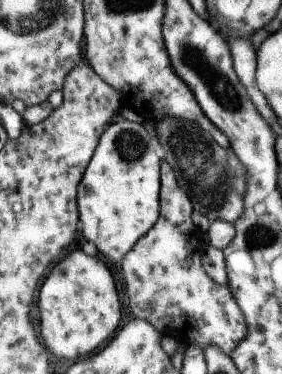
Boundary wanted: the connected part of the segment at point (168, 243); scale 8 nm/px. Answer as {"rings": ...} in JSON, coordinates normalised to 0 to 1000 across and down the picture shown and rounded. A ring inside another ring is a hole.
{"rings":[[[567,428],[564,455],[564,553],[553,594],[525,623],[500,631],[475,660],[457,668],[429,695],[436,751],[450,767],[450,821],[472,848],[532,858],[543,874],[567,890],[617,890],[635,901],[635,874],[656,864],[656,874],[691,874],[691,853],[727,853],[727,885],[667,885],[645,898],[649,906],[681,906],[716,939],[741,925],[777,930],[798,949],[812,949],[826,930],[872,898],[879,880],[833,805],[816,789],[809,762],[759,759],[752,746],[727,730],[713,703],[713,650],[723,620],[695,610],[677,594],[681,548],[667,521],[628,495],[617,457],[585,430]]]}

